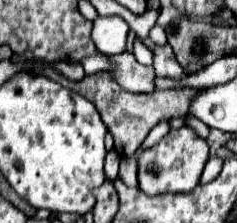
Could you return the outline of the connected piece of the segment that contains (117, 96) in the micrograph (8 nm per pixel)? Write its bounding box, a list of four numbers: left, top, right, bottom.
[24,63,198,157]

